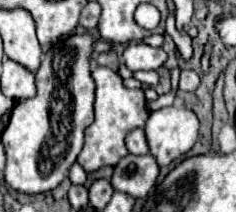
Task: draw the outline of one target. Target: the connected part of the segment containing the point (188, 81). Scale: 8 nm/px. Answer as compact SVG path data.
M183 69L179 77L179 89L181 91L195 91L199 87L199 75L191 69Z

